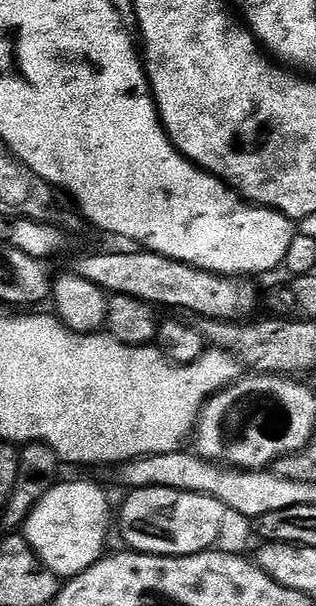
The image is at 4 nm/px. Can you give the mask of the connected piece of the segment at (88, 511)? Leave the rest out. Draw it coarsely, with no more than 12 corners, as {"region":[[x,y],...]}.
{"region":[[91,479],[56,482],[21,534],[60,580],[107,547],[113,507]]}

